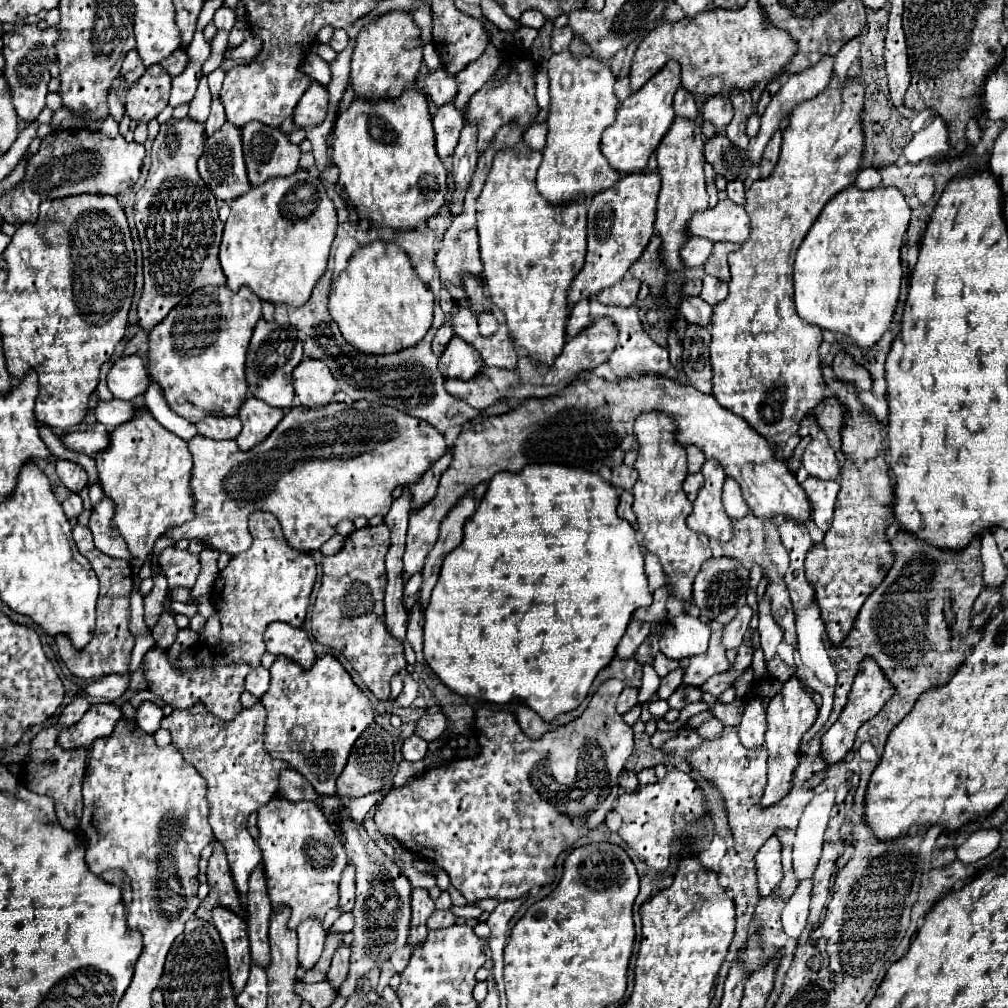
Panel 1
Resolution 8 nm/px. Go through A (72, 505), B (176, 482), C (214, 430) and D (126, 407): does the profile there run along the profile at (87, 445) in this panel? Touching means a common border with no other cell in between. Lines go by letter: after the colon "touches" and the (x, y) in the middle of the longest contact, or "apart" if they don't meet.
A: apart
B: touches (107, 444)
C: apart
D: touches (104, 425)

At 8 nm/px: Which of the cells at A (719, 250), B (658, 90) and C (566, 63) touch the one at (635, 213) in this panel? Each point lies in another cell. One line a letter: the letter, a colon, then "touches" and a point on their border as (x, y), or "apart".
A: apart
B: touches (633, 172)
C: touches (616, 181)

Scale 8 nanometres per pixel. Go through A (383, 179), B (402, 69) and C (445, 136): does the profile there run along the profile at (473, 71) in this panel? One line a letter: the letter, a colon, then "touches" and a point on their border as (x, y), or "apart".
A: apart
B: apart
C: touches (455, 106)

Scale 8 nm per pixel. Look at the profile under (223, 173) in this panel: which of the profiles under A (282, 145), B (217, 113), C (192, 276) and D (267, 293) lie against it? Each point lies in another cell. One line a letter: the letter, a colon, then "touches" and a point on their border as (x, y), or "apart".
A: touches (243, 157)
B: touches (216, 129)
C: touches (200, 175)
D: touches (240, 195)

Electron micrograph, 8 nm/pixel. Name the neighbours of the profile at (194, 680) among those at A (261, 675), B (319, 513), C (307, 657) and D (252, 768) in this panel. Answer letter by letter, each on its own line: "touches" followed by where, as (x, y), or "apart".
A: touches (246, 676)
B: touches (281, 529)
C: touches (272, 623)
D: touches (209, 711)

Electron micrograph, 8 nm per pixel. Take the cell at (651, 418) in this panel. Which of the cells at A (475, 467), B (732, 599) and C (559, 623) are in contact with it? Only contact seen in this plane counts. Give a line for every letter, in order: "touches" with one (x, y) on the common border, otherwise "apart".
A: touches (663, 413)
B: touches (696, 575)
C: touches (639, 538)

